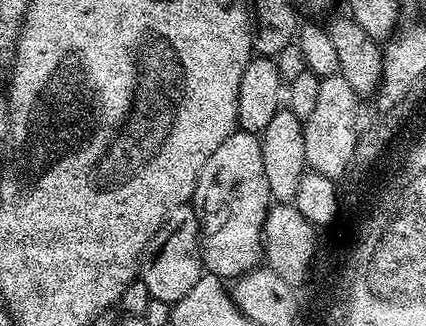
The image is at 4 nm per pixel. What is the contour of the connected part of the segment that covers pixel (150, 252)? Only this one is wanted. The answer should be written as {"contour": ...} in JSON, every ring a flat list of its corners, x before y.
{"contour":[[188,203,171,210,163,226,159,226,157,233,151,238,141,258,139,278,143,286,147,286,154,301,162,300,166,306,172,306,179,303,183,294,187,294,187,290,195,286,195,282,199,282,201,275,201,223,197,221,197,209,192,203]]}

